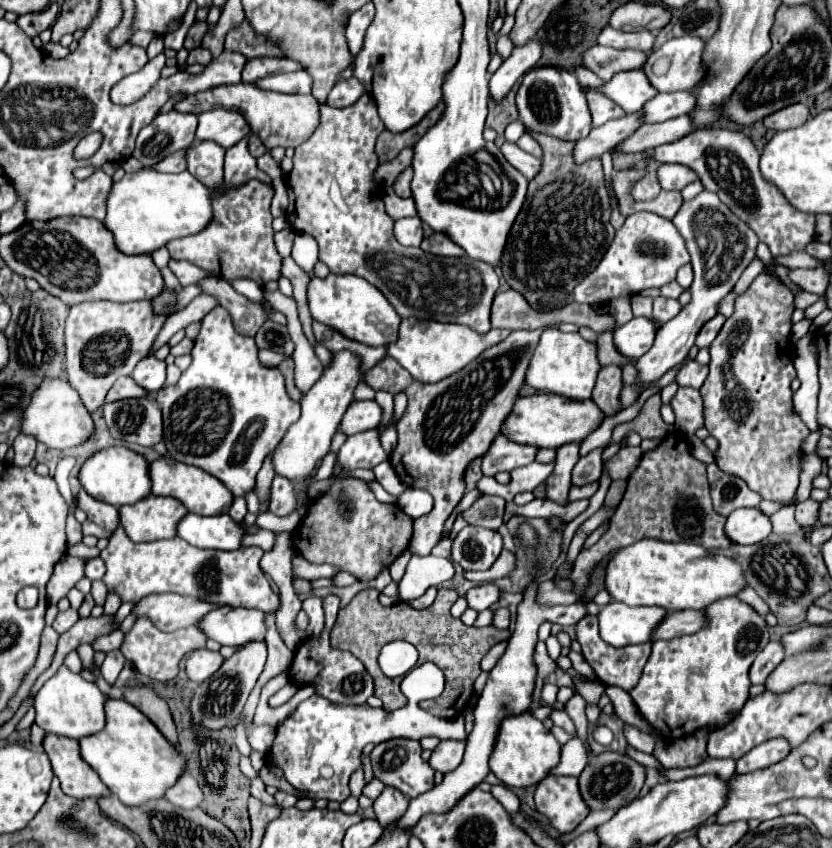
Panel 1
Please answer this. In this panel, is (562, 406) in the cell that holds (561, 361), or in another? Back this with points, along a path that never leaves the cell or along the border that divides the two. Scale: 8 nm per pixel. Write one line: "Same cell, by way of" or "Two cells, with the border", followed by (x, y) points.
Two cells, with the border (539, 393), (557, 394), (558, 396), (568, 397), (570, 400), (582, 401), (592, 399)

